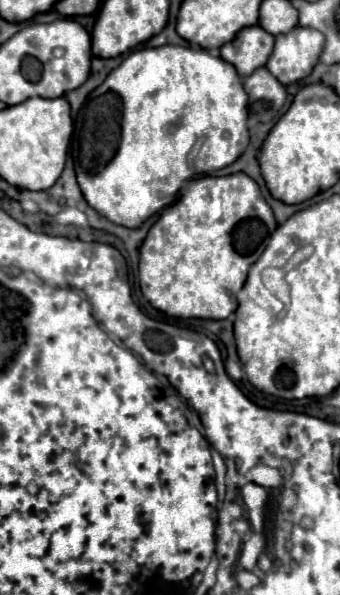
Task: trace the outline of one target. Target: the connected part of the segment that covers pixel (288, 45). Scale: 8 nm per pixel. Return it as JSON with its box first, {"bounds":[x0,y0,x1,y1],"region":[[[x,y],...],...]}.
{"bounds":[266,25,324,85],"region":[[[298,25],[284,35],[276,35],[276,45],[266,67],[282,85],[290,85],[310,75],[322,47],[324,35],[320,31]]]}

